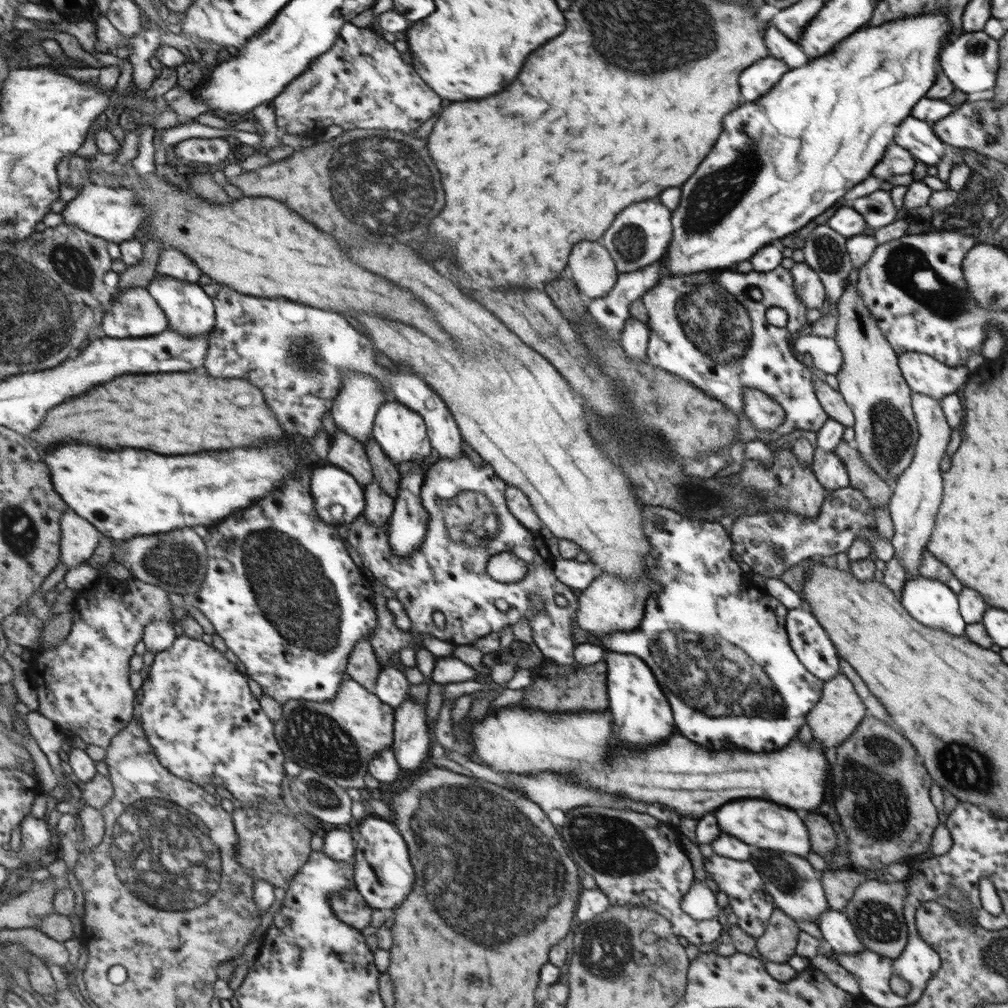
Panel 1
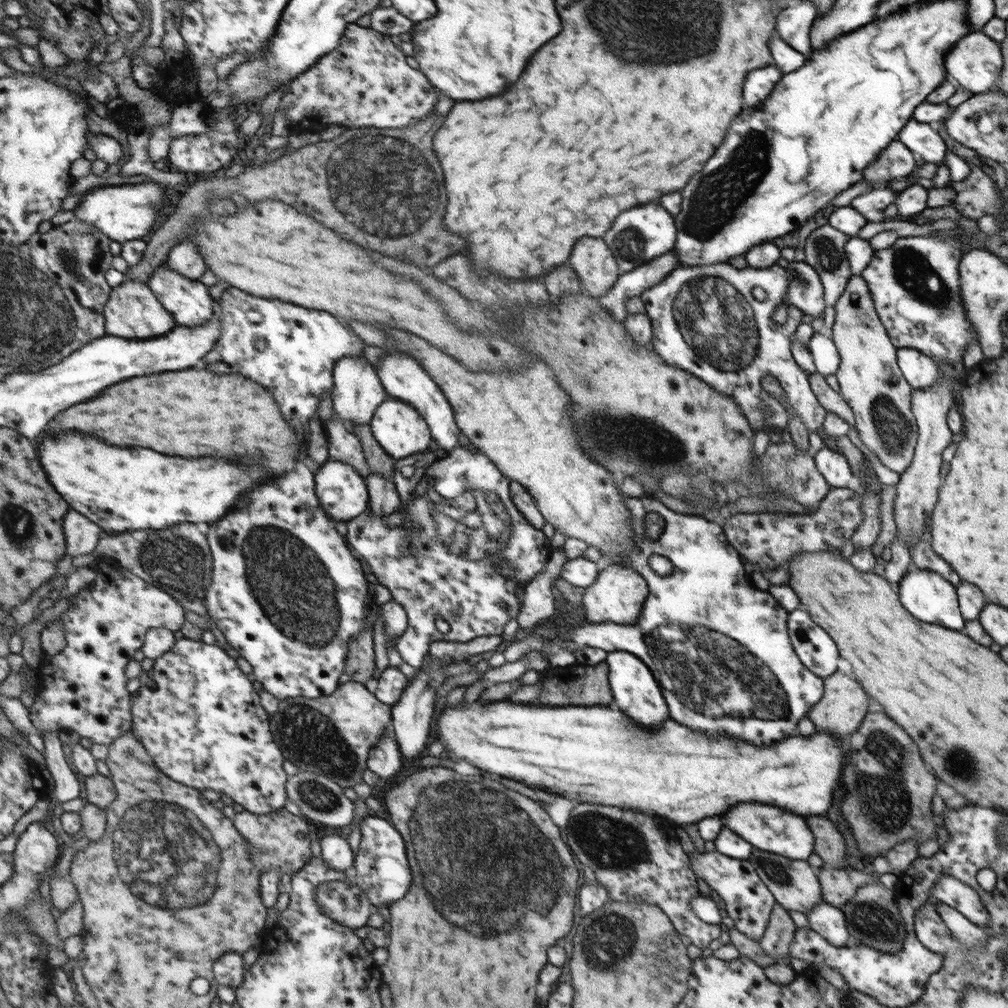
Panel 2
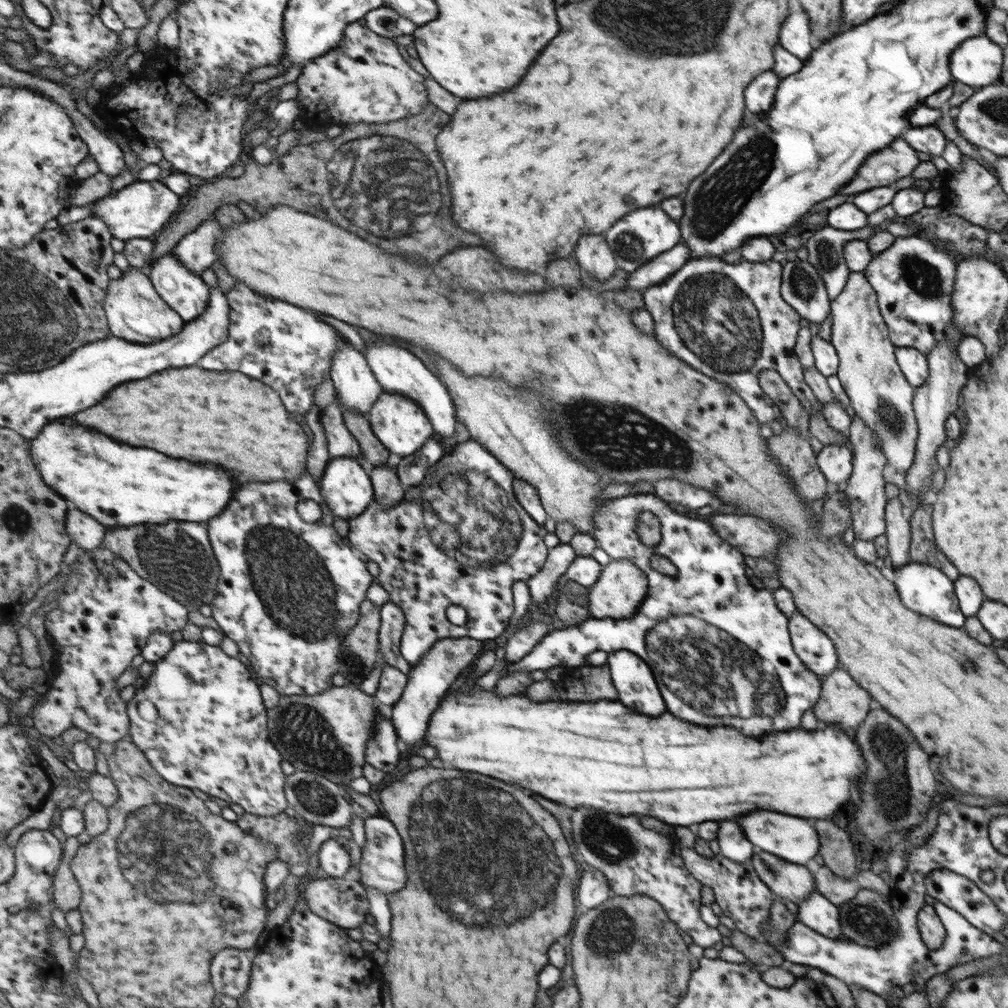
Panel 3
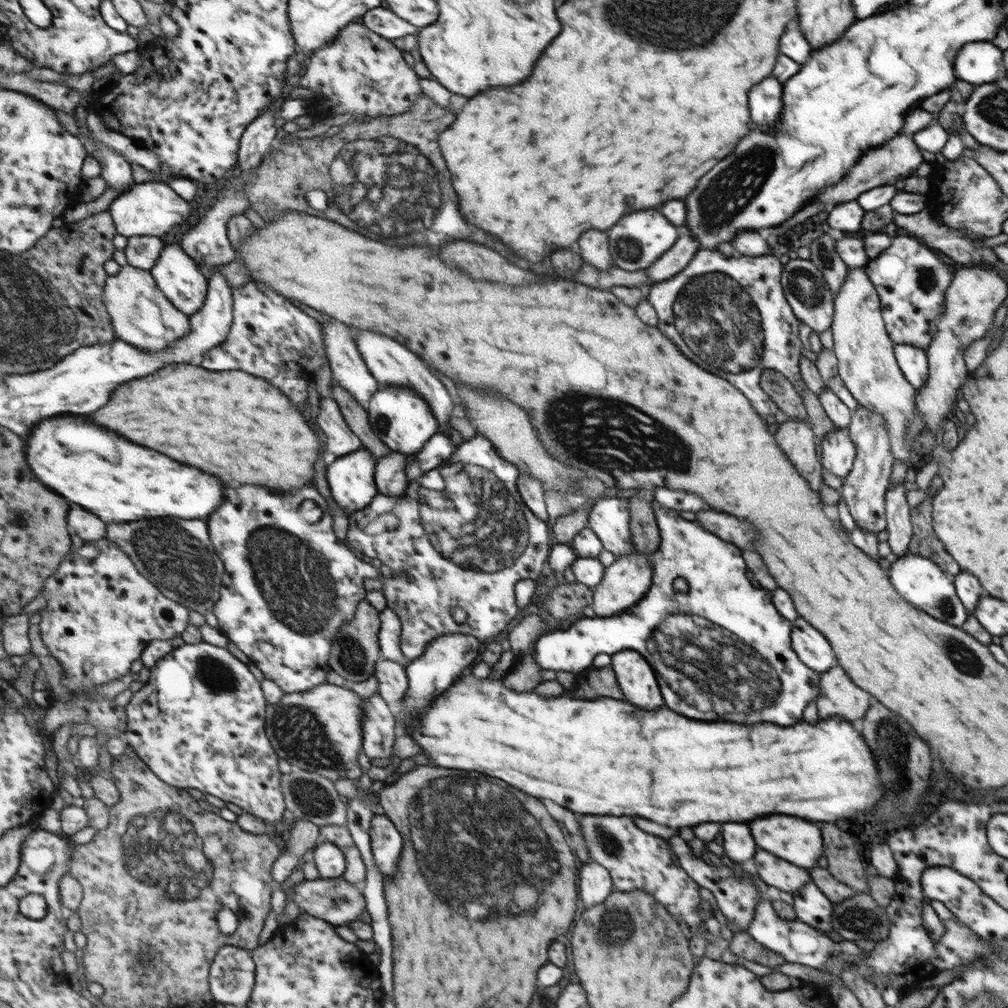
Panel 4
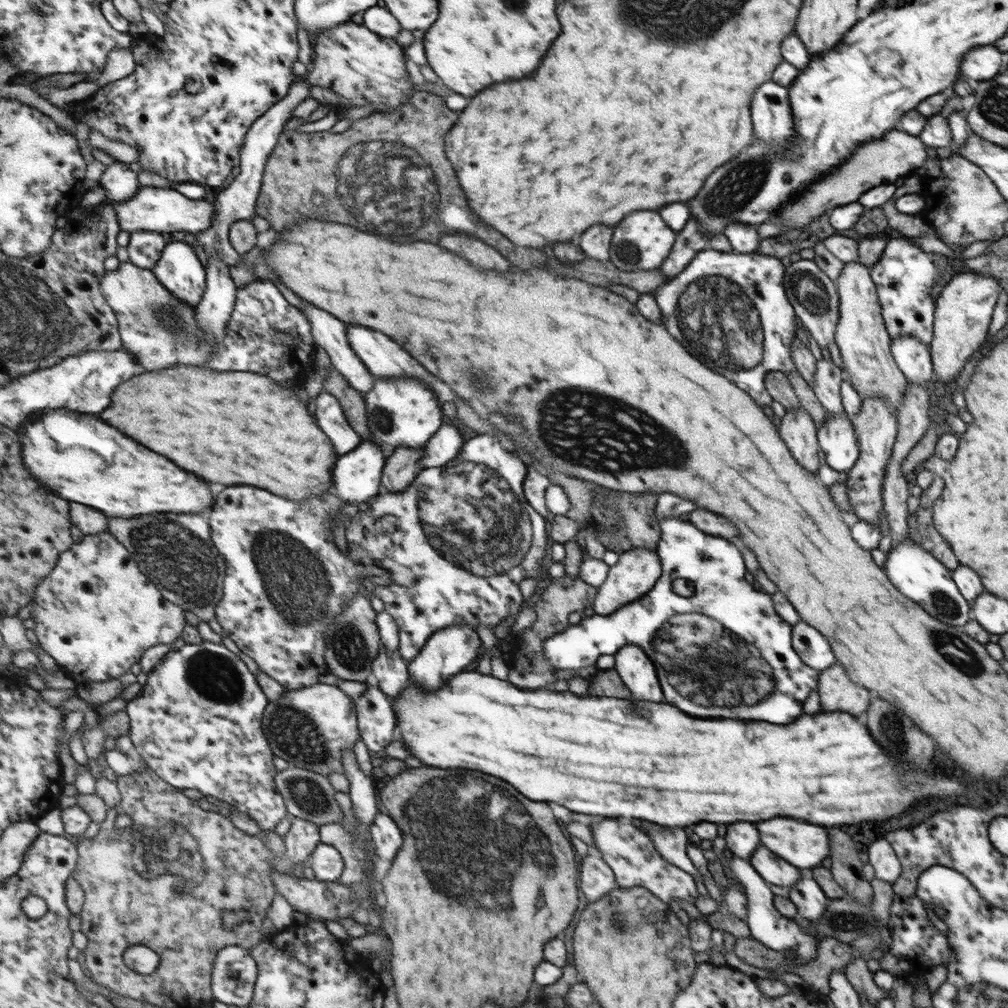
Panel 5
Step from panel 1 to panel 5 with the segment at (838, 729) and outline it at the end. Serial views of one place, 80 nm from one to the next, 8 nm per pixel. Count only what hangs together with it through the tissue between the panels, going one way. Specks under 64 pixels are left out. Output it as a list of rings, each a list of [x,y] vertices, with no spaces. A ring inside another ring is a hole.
[[[829,666],[820,673],[817,692],[824,712],[842,710],[852,716],[866,712],[870,704],[870,692],[850,682],[846,674],[848,672],[842,666]]]

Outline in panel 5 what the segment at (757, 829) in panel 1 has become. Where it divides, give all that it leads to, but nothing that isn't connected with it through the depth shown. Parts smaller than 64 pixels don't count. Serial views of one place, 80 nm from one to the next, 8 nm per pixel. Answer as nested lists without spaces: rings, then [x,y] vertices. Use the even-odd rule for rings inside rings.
[[[776,818],[776,820],[760,822],[758,832],[760,832],[760,842],[766,848],[772,848],[772,852],[784,856],[783,859],[796,865],[796,868],[805,868],[809,871],[813,867],[820,866],[822,860],[830,855],[828,832],[822,826],[814,826],[794,818]]]

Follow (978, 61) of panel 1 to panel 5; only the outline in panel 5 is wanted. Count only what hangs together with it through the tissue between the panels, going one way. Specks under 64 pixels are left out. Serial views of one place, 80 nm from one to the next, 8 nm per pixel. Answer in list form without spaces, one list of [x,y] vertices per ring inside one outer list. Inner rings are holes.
[[[980,46],[973,48],[972,56],[964,59],[964,76],[967,79],[985,81],[994,78],[1002,66],[1002,52],[995,46]]]

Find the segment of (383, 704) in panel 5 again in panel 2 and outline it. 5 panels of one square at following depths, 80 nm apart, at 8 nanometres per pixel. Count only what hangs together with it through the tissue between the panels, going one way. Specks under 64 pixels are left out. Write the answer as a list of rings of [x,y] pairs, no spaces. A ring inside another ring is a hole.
[[[384,734],[384,738],[372,747],[368,756],[367,768],[380,778],[390,778],[396,775],[401,768],[401,754],[399,746],[390,734]]]

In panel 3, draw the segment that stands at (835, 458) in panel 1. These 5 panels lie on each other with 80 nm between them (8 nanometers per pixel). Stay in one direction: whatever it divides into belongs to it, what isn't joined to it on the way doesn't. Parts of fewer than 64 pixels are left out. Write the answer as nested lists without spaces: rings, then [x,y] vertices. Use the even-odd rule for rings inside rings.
[[[824,445],[819,454],[819,468],[834,486],[844,486],[853,471],[853,452],[846,445]]]

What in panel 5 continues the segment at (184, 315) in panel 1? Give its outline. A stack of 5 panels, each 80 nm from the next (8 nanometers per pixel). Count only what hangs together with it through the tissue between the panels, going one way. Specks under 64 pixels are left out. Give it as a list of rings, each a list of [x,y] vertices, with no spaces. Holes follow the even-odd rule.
[[[185,241],[170,243],[154,272],[160,282],[184,302],[194,308],[203,302],[208,274],[194,246]]]

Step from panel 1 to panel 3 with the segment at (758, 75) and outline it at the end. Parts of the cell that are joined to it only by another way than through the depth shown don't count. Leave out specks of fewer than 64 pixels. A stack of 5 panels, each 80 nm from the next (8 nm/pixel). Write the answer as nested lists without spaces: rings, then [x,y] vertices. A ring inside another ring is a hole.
[[[764,72],[752,80],[752,88],[748,88],[748,110],[762,112],[762,115],[770,111],[775,104],[774,94],[778,94],[781,82],[776,72]]]

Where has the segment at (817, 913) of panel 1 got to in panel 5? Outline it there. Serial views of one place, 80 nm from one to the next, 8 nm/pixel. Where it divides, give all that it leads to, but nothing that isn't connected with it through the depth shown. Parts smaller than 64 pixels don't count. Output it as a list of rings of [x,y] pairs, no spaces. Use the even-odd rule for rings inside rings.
[[[760,846],[748,860],[766,881],[776,886],[793,887],[800,879],[800,870],[783,858],[776,858],[766,846]]]

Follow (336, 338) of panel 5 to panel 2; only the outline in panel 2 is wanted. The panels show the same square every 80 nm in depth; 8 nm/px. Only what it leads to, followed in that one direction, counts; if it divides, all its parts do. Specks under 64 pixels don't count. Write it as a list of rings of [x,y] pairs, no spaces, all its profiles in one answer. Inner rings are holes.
[[[346,357],[335,366],[335,387],[333,388],[334,408],[353,432],[354,425],[369,424],[376,407],[388,398],[375,367],[362,357]]]

